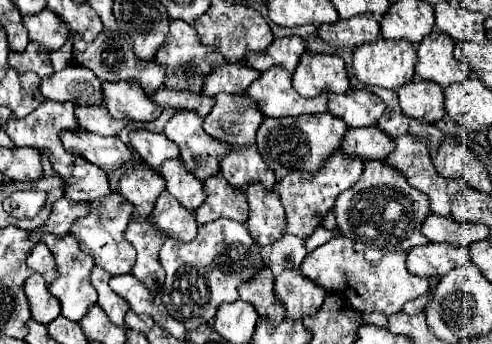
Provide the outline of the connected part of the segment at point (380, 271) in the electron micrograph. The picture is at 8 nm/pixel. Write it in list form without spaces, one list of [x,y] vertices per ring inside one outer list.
[[[336,233],[328,243],[320,245],[312,253],[308,253],[300,265],[300,271],[302,271],[302,275],[310,277],[318,285],[326,287],[328,291],[346,293],[349,288],[352,288],[351,307],[358,311],[366,311],[366,313],[380,311],[386,317],[402,311],[404,303],[424,295],[430,289],[426,277],[416,277],[406,269],[404,251],[386,253],[380,259],[380,263],[368,263],[368,261],[364,261],[364,257],[360,253],[354,251],[354,243],[340,233]]]

